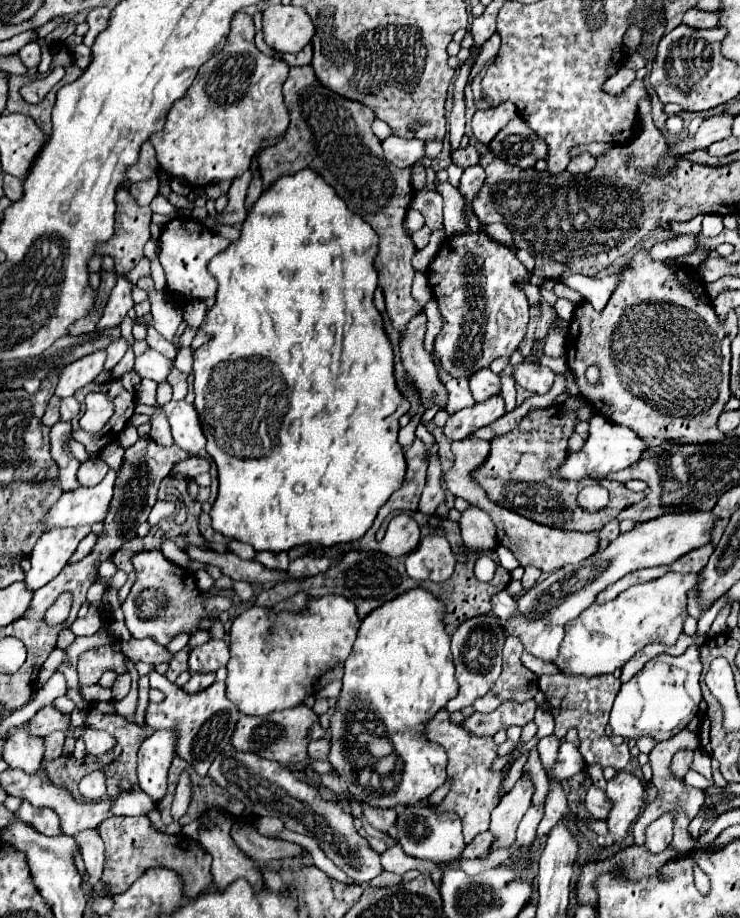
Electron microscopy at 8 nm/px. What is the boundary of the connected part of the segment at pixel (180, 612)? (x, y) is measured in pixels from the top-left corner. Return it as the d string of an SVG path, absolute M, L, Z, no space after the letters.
M146 549L146 551L140 551L132 557L132 565L134 565L134 571L136 571L136 583L132 585L130 593L128 593L128 599L126 599L126 605L122 605L122 611L124 611L124 617L126 617L126 627L128 631L132 633L134 639L144 639L144 637L150 637L154 639L158 645L168 645L178 633L186 631L188 635L192 635L198 627L198 623L208 617L204 613L204 593L198 589L196 585L196 579L192 575L192 571L188 569L182 569L178 565L174 565L172 561L168 561L160 549Z

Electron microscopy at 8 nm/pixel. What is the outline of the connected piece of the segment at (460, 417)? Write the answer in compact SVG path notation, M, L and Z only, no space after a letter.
M502 395L492 397L492 399L484 401L484 403L476 403L470 409L462 409L462 411L454 413L446 421L446 425L444 425L444 435L448 439L452 439L452 441L468 439L474 431L494 423L504 413L506 411L504 411L504 399L502 399Z

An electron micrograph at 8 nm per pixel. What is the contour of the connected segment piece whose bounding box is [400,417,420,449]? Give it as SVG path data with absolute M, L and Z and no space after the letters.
M412 417L412 421L410 421L406 427L402 427L402 429L400 429L400 447L402 447L402 449L406 449L408 445L412 445L412 441L416 439L414 429L416 429L418 421L420 421L418 417Z

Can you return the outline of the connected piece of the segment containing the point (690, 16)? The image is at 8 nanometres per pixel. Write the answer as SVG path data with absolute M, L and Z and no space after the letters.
M690 9L684 13L684 23L694 29L718 27L718 21L720 21L718 13L708 13L708 11L700 11L700 9Z

